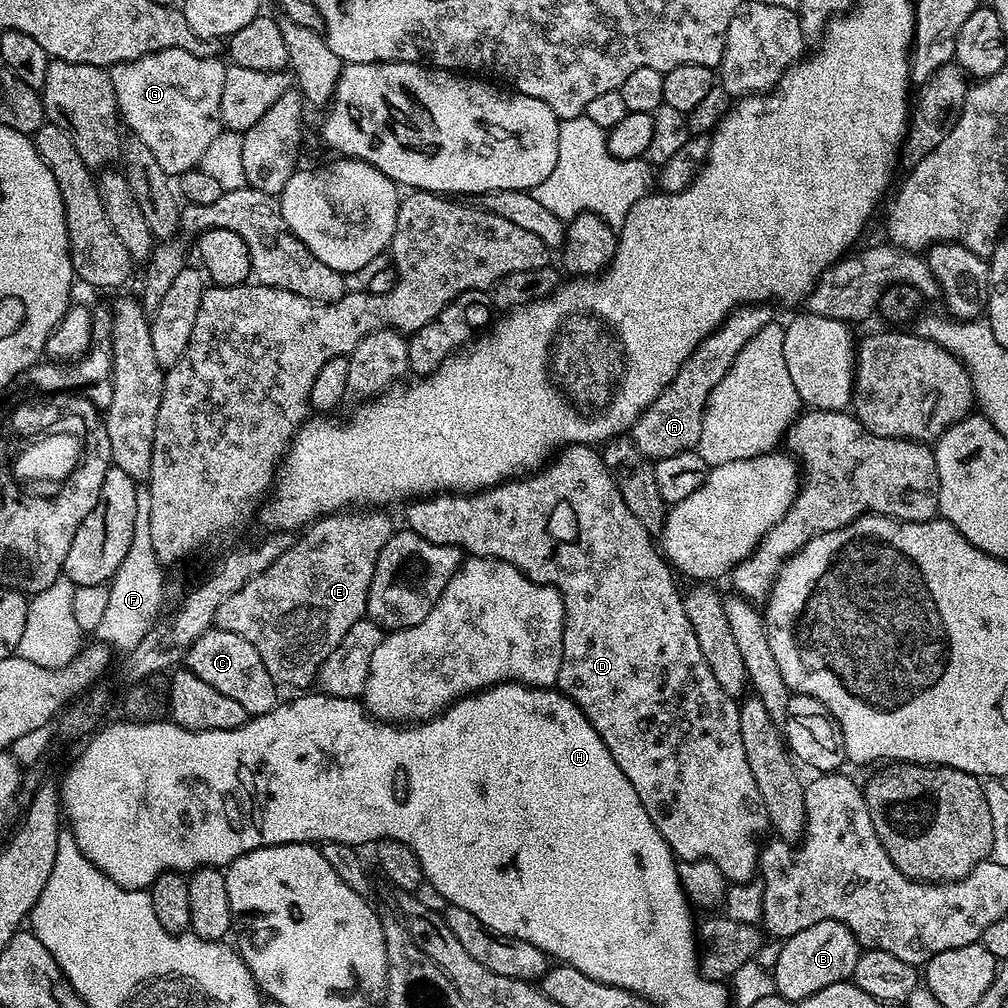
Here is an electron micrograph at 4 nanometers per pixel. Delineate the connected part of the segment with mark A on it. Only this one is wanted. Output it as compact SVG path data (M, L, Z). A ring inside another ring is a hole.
M741 304L716 328L692 353L690 358L678 370L678 374L662 394L643 414L636 419L630 429L630 439L636 443L638 450L649 461L670 458L670 454L693 451L702 434L702 418L704 407L708 404L708 396L718 386L724 375L730 370L738 350L762 330L762 326L773 323L771 307L764 304Z

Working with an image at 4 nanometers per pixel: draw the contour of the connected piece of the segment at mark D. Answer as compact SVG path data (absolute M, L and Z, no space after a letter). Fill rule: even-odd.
M569 444L567 448L559 449L551 457L547 467L535 474L505 480L502 484L471 494L436 494L431 498L416 498L407 508L407 531L426 538L426 542L449 544L463 550L469 557L488 556L492 560L501 560L514 566L534 583L549 584L551 588L558 590L564 603L564 633L562 666L558 670L555 687L572 699L580 707L582 714L586 714L590 726L598 730L598 738L606 742L606 750L610 750L610 758L618 762L618 770L622 770L622 774L630 778L630 786L634 786L646 814L650 814L654 826L672 848L673 856L681 861L714 862L714 866L718 866L720 873L732 884L744 884L753 879L758 872L760 849L769 835L770 825L766 806L762 803L762 794L758 794L758 782L754 782L754 774L750 774L750 766L746 763L737 701L728 696L722 686L718 686L714 670L706 666L706 658L702 658L702 650L698 647L698 638L694 630L690 630L690 618L686 618L681 589L676 589L677 577L658 551L653 537L652 540L648 537L648 532L644 529L647 528L645 521L634 518L634 514L630 514L630 506L622 502L622 494L618 494L618 486L606 470L603 455L595 447L586 444Z

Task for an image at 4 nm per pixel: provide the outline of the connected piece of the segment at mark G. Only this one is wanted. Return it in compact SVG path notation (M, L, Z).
M171 48L158 50L154 54L146 54L137 60L114 64L110 69L116 106L120 110L123 123L133 137L146 146L150 146L158 166L166 170L166 174L179 178L183 172L188 172L199 165L202 154L210 147L210 142L222 130L220 123L220 103L222 102L222 82L224 81L223 59L216 56L195 56L186 50Z

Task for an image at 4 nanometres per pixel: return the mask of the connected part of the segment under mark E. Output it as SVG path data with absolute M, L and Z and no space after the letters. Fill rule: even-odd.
M345 510L337 512L330 516L321 516L319 520L312 521L293 539L292 545L280 558L266 567L262 573L249 578L240 590L235 590L234 594L230 594L228 598L220 606L218 606L215 616L215 627L226 630L230 634L238 634L242 638L246 638L246 642L250 642L250 646L254 646L254 650L258 650L258 654L262 658L262 662L266 662L266 670L270 670L270 674L275 678L277 685L293 684L294 687L300 688L296 690L304 690L308 683L315 681L320 674L322 662L326 662L326 658L336 647L342 642L342 638L346 638L346 634L350 630L350 626L354 626L354 622L365 619L368 610L368 591L370 590L370 582L374 578L374 566L378 562L378 554L382 550L382 546L386 546L386 542L392 537L394 525L392 520L387 516L384 510Z

